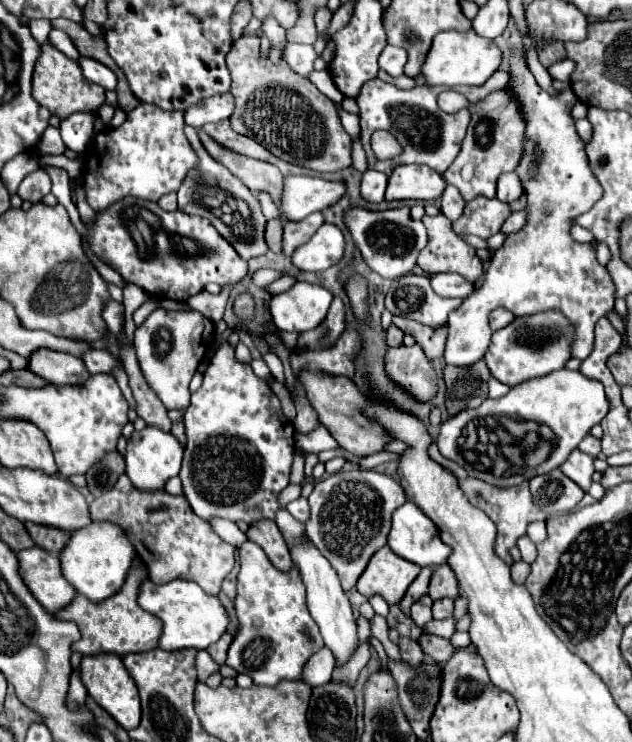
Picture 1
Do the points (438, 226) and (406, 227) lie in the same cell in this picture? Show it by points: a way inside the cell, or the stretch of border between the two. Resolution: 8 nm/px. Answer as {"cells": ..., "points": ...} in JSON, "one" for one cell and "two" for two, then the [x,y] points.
{"cells":"two","points":[[416,269],[418,255],[427,245],[427,229],[422,220]]}

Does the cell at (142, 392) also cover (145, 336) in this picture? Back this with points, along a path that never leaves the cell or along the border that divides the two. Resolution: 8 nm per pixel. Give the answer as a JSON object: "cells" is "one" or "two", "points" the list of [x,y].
{"cells":"two","points":[[132,345],[135,349],[140,369],[150,389],[156,393],[158,399],[168,410]]}

